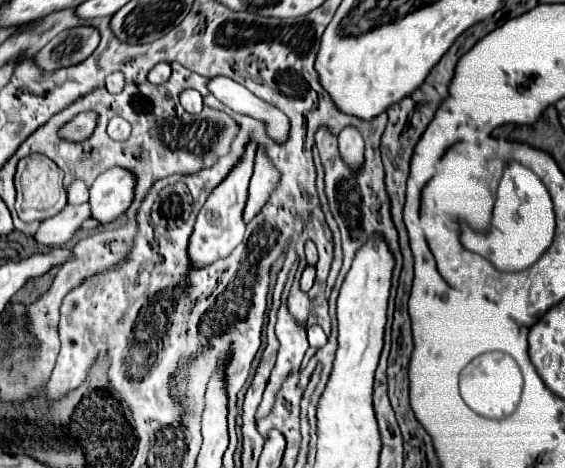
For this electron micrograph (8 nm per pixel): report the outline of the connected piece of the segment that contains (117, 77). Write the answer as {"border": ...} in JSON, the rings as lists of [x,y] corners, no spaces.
{"border":[[[112,72],[112,74],[106,78],[106,88],[108,88],[112,94],[122,92],[122,88],[124,88],[124,74],[122,74],[122,72]]]}

